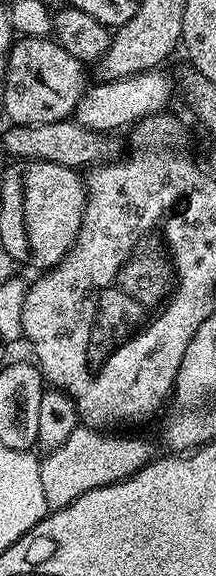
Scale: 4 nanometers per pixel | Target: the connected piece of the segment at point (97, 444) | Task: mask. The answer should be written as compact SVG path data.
M80 425L64 445L48 452L40 462L41 485L48 510L68 507L78 496L107 484L119 483L139 472L156 456L152 445L143 439L107 437L96 428Z

